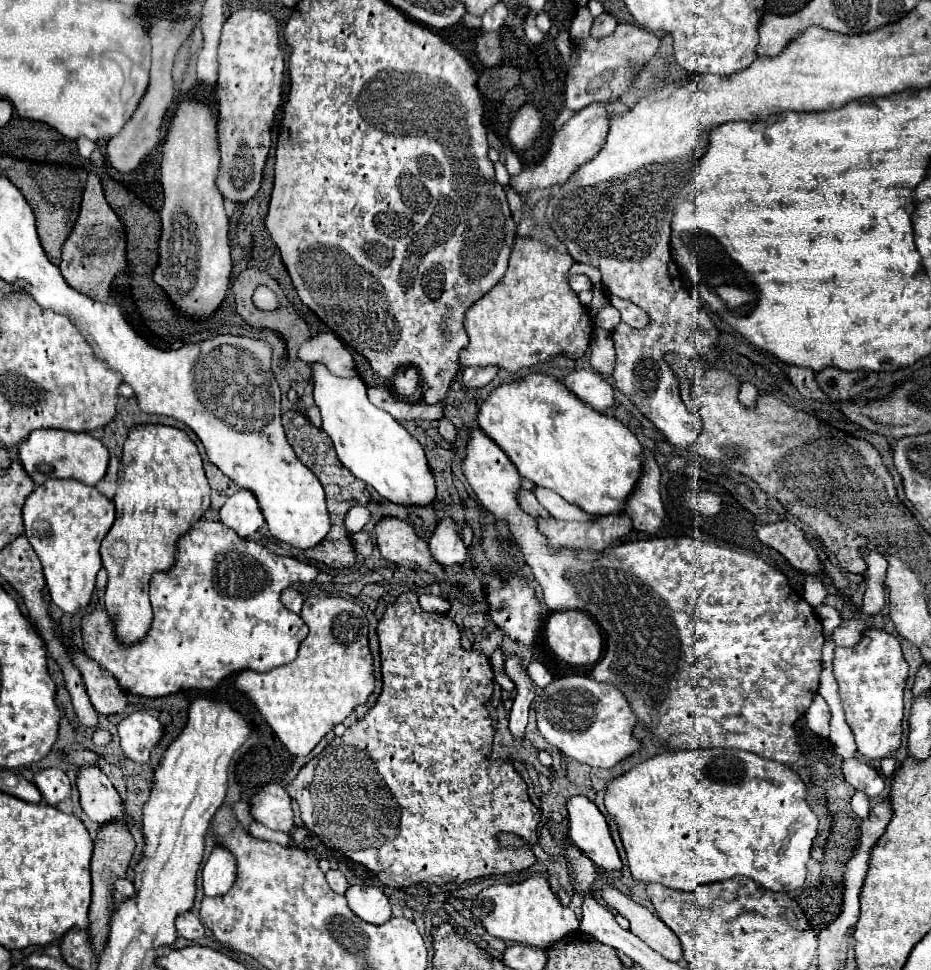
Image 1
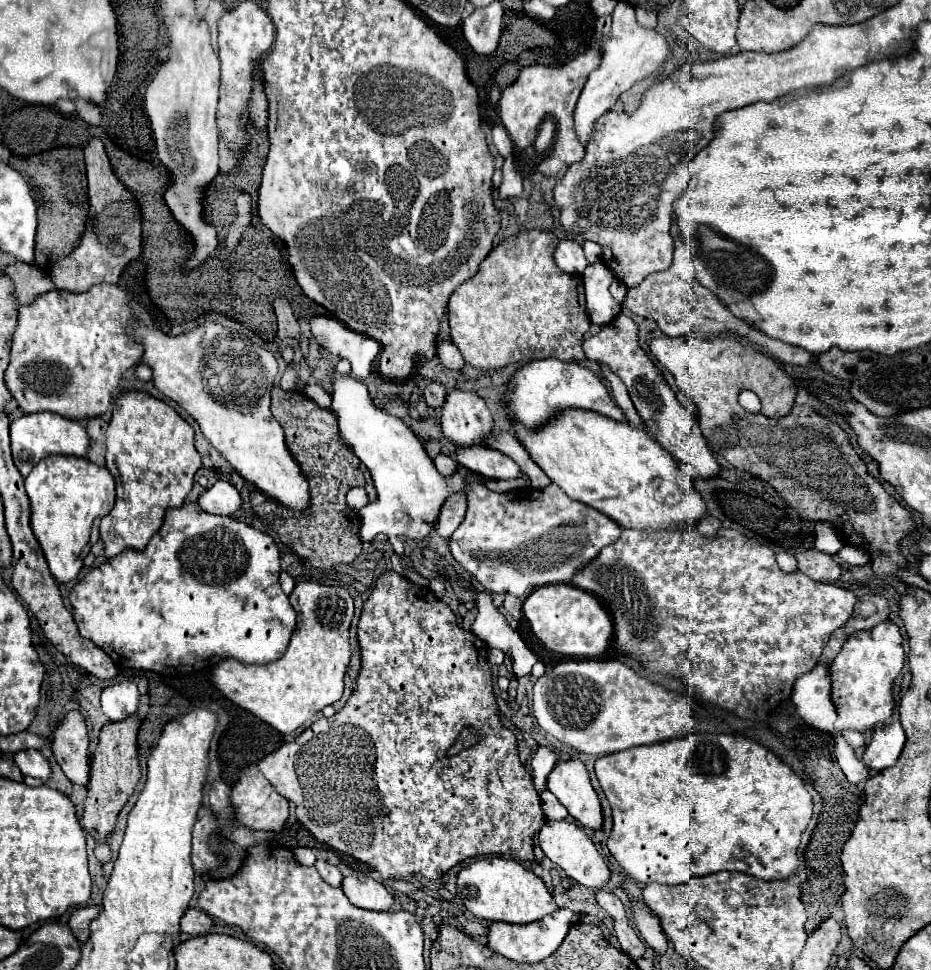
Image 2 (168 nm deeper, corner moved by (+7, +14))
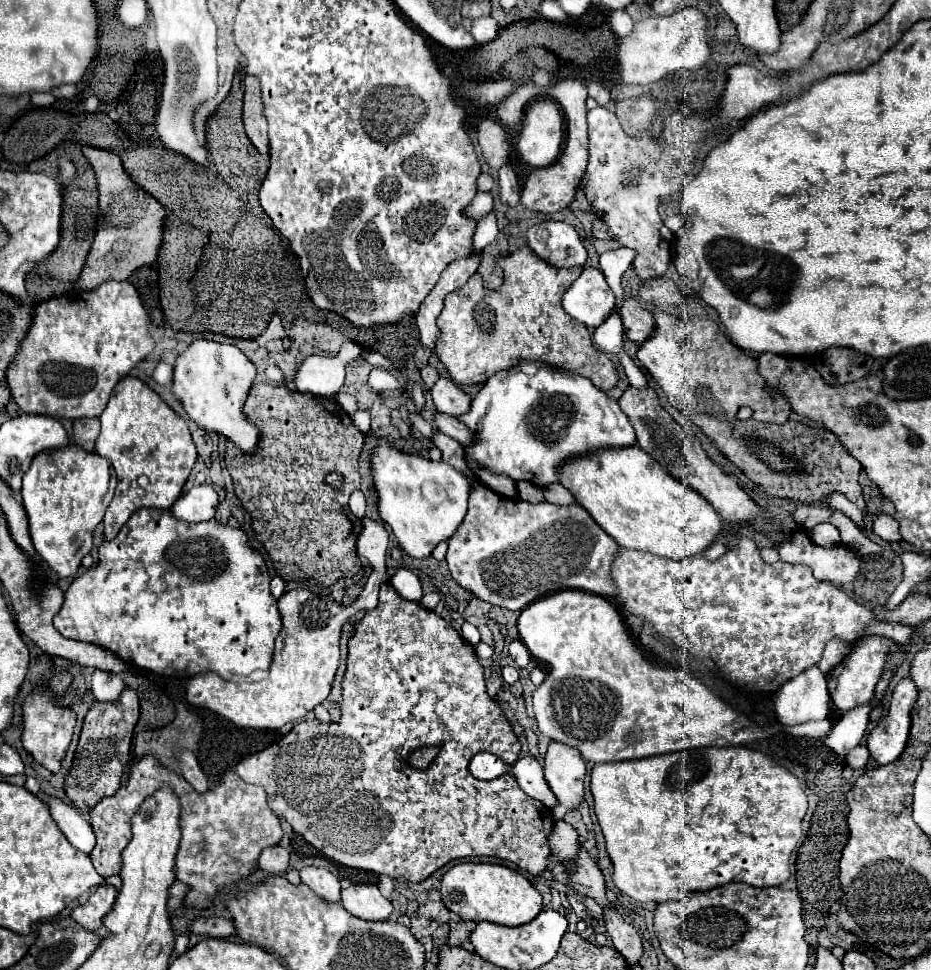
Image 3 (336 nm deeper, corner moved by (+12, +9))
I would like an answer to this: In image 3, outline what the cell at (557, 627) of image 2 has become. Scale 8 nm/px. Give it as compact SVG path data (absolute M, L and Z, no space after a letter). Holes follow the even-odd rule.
M565 589L565 591L557 591L557 593L551 593L551 595L543 595L539 597L535 603L527 605L521 615L519 615L519 621L517 621L517 629L519 629L519 637L521 641L527 645L529 653L537 659L543 659L543 661L559 660L556 665L550 669L545 677L545 681L533 691L533 711L537 713L535 719L537 719L537 725L539 725L539 731L543 735L547 735L551 741L557 741L557 743L563 743L563 745L569 745L569 747L575 747L579 749L583 761L589 761L589 763L607 763L607 761L625 761L625 759L641 759L641 757L653 757L653 755L663 755L663 753L673 753L673 751L683 751L683 749L693 749L693 747L727 747L727 745L743 745L743 743L751 743L751 741L757 741L757 739L765 739L769 735L775 735L781 731L785 731L794 736L809 737L809 738L821 738L825 736L831 730L831 722L827 719L825 721L810 721L795 726L786 726L784 728L770 728L757 727L755 723L751 723L747 717L743 717L741 713L737 713L735 709L731 709L729 705L725 705L719 697L715 697L701 681L693 679L691 675L687 675L685 671L681 669L665 669L665 667L657 667L653 663L649 663L643 653L639 651L639 647L635 647L635 643L631 643L631 633L629 629L625 627L625 621L619 613L619 609L605 597L599 597L595 593L585 593L585 591L577 591L577 589ZM577 659L583 659L581 663L577 663Z

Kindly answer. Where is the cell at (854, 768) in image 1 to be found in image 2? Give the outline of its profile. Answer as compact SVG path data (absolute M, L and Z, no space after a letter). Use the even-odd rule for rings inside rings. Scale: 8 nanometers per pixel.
M892 720L892 724L874 728L872 742L864 750L864 758L862 758L864 766L876 772L892 766L898 760L904 742L906 742L906 734L900 720Z

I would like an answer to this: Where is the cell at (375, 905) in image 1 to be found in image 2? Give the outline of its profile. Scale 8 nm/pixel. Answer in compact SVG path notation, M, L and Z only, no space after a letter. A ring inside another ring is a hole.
M346 876L342 880L342 890L358 908L384 912L394 904L394 896L386 890L386 886L370 876Z

